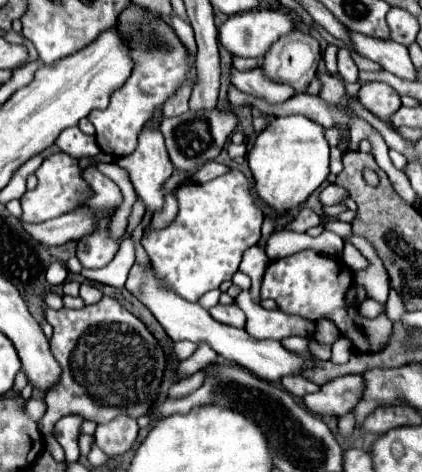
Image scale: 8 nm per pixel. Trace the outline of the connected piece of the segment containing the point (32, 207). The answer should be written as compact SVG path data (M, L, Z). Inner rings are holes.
M57 152L51 154L49 158L43 160L43 164L39 166L39 170L35 172L39 184L35 190L25 192L25 196L21 198L21 206L23 206L23 222L45 222L49 218L61 216L65 212L71 212L79 206L79 202L83 202L87 196L91 196L91 190L87 188L87 184L81 178L81 168L77 164L75 158L67 156L65 152Z

